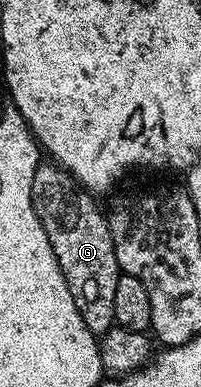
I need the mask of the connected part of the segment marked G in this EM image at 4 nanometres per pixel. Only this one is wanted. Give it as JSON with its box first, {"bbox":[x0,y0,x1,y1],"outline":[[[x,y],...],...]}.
{"bbox":[33,161,123,337],"outline":[[[45,161],[37,168],[33,178],[33,204],[37,215],[47,233],[47,241],[51,241],[51,249],[55,249],[59,269],[63,269],[67,289],[71,289],[75,309],[79,309],[87,329],[100,337],[115,326],[115,289],[123,272],[115,257],[106,212],[101,212],[93,199],[96,198],[82,189],[64,167]]]}

